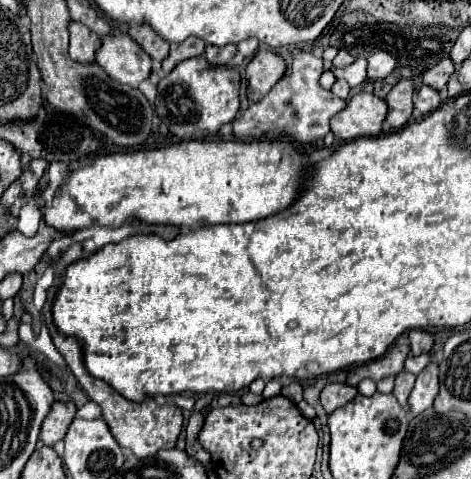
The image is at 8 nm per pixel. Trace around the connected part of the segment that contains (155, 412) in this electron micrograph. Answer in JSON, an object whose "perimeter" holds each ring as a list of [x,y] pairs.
{"perimeter":[[[71,243],[61,255],[57,255],[53,259],[53,267],[55,267],[55,283],[53,287],[49,287],[47,291],[47,303],[43,305],[43,315],[45,315],[45,323],[49,327],[49,333],[51,333],[51,339],[57,347],[57,351],[63,355],[69,371],[77,377],[79,385],[83,387],[83,391],[89,395],[89,399],[93,399],[99,407],[101,407],[101,413],[103,413],[103,419],[105,423],[109,425],[115,441],[127,449],[127,451],[133,451],[139,459],[147,459],[147,457],[153,457],[159,449],[173,449],[176,446],[177,439],[181,433],[181,427],[183,427],[183,413],[181,409],[177,409],[175,405],[157,405],[155,399],[145,399],[143,403],[131,403],[129,399],[123,399],[123,395],[119,395],[113,387],[109,387],[107,383],[91,377],[85,369],[85,363],[83,363],[83,347],[77,339],[73,337],[67,337],[63,333],[57,331],[57,327],[53,325],[53,317],[51,317],[51,305],[53,305],[53,299],[55,299],[55,293],[57,293],[57,287],[61,283],[61,275],[63,271],[67,269],[67,265],[71,265],[71,261],[77,261],[83,257],[83,245],[81,243]]]}

